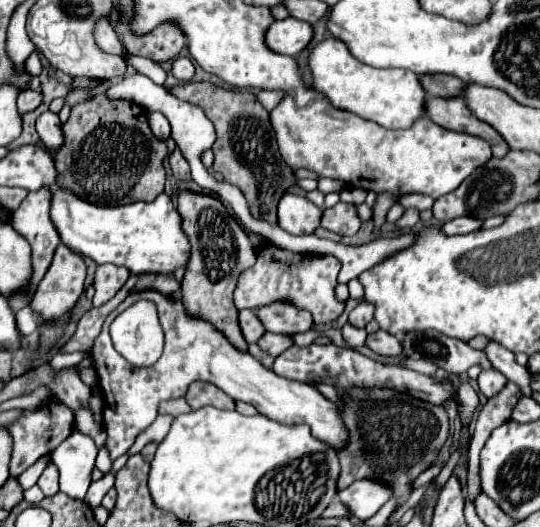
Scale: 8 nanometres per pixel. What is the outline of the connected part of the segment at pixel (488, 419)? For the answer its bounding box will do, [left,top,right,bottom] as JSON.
[468,381,522,499]

